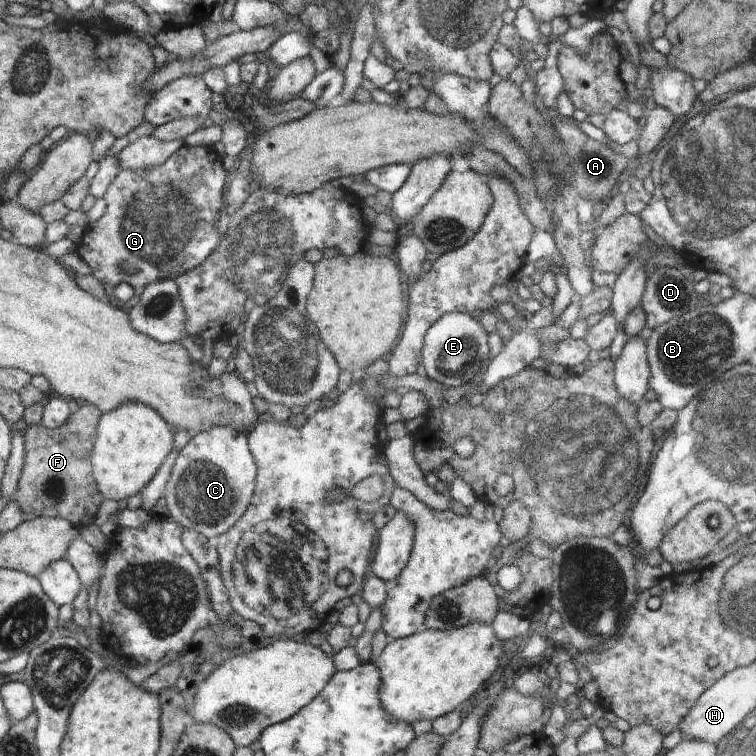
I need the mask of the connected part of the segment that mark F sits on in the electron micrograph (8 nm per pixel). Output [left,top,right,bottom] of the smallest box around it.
[16,403,105,530]

